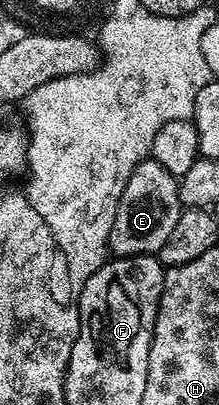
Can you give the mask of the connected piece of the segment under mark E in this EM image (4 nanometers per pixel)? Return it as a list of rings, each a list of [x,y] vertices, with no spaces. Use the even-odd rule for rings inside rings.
[[[151,157],[140,160],[140,164],[130,173],[130,181],[126,181],[126,189],[122,189],[122,197],[118,201],[118,209],[114,217],[114,225],[110,229],[108,250],[116,257],[131,257],[133,255],[156,255],[166,245],[174,225],[178,225],[182,206],[179,199],[179,185],[177,176],[170,173],[170,169],[162,169],[158,161]]]

